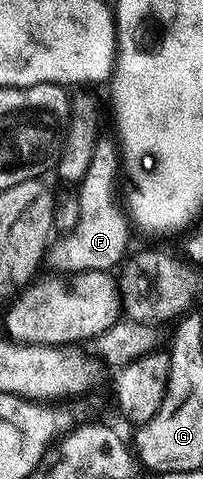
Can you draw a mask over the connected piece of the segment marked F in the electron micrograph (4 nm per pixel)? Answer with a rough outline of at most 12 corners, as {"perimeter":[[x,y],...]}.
{"perimeter":[[98,140],[75,196],[78,225],[47,253],[61,275],[113,271],[131,222],[119,149]]}

